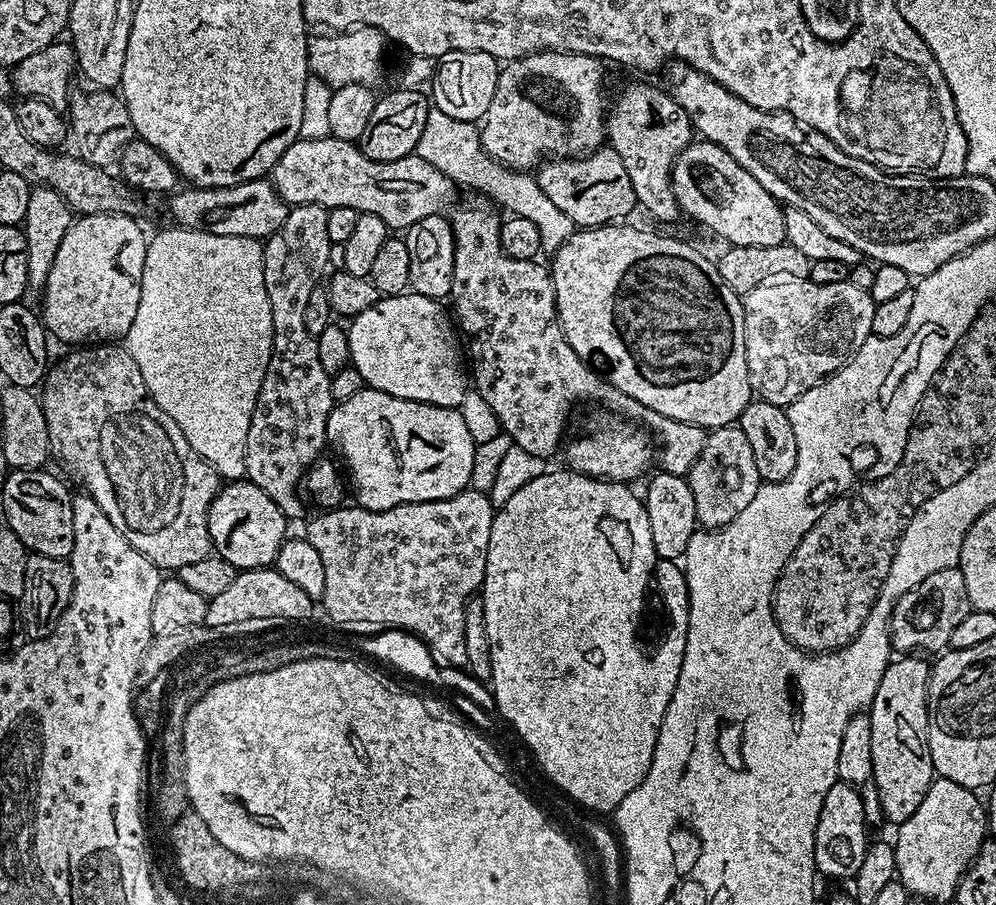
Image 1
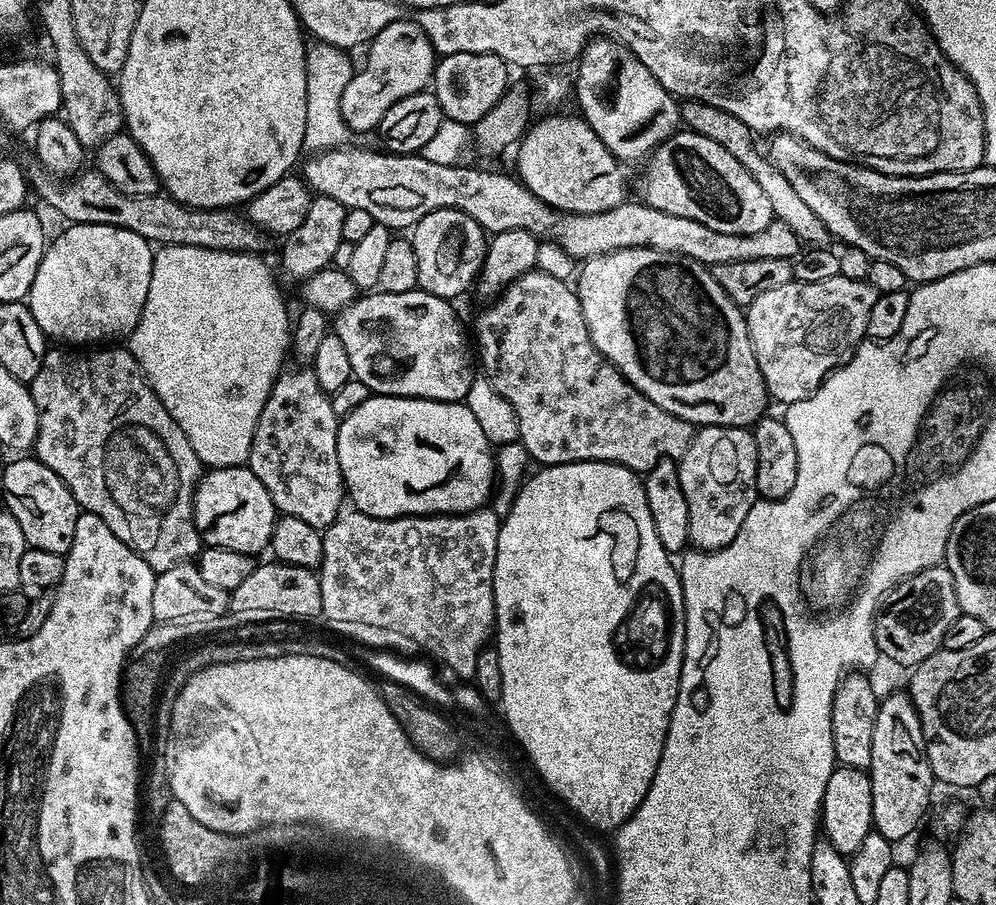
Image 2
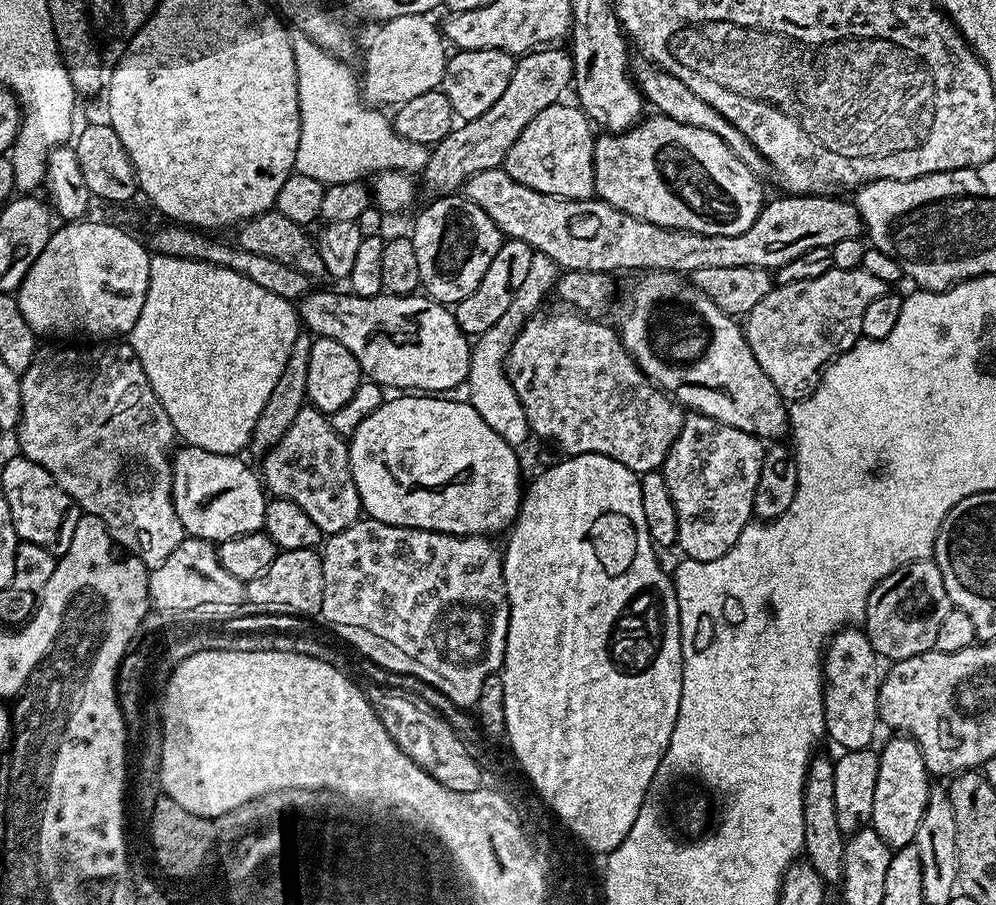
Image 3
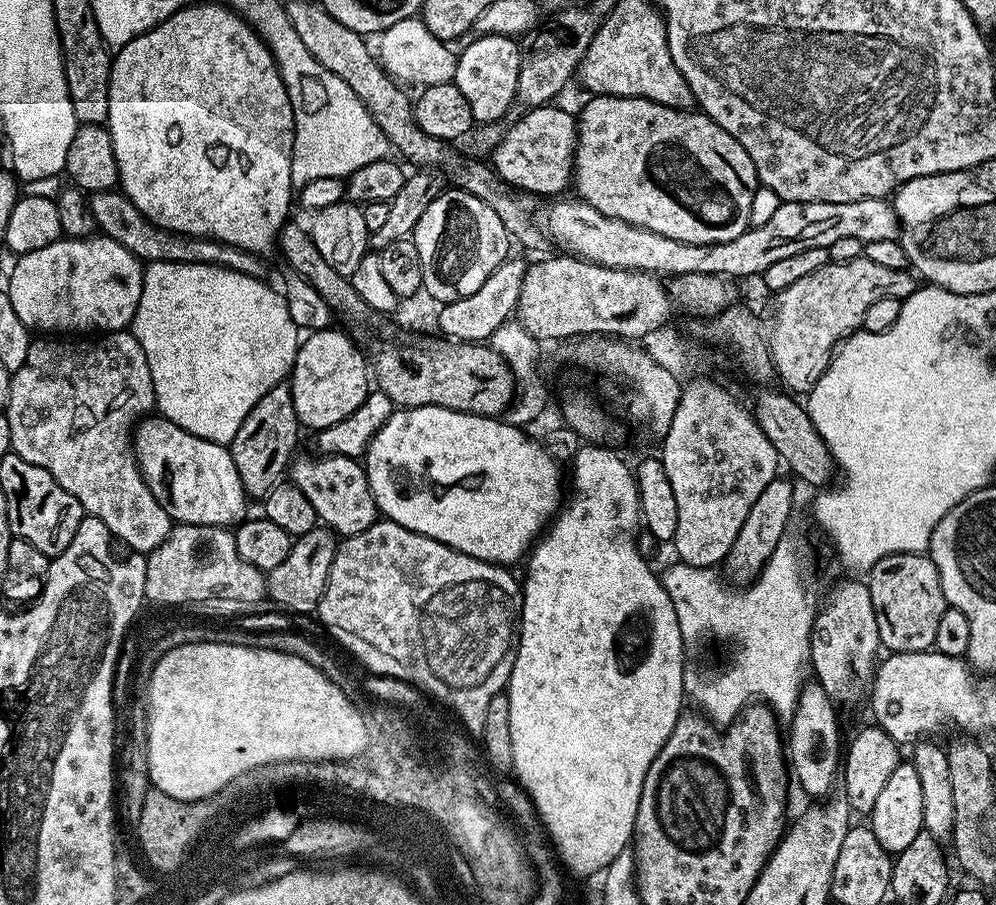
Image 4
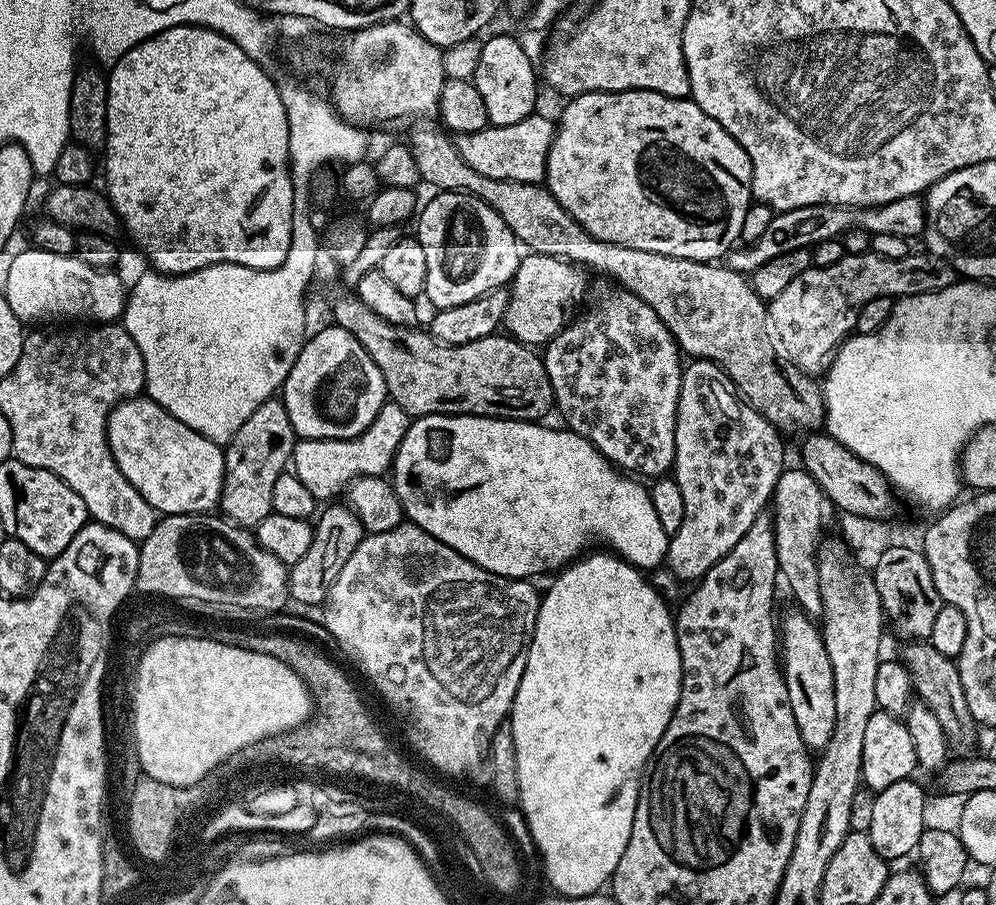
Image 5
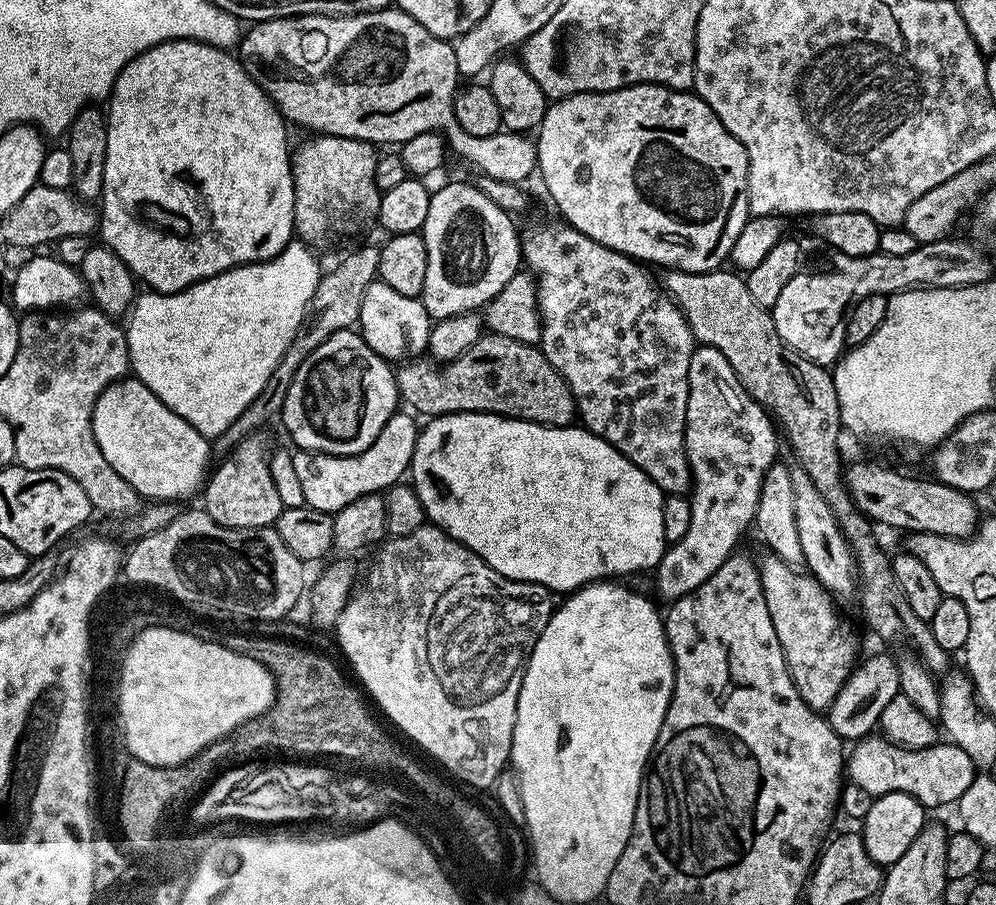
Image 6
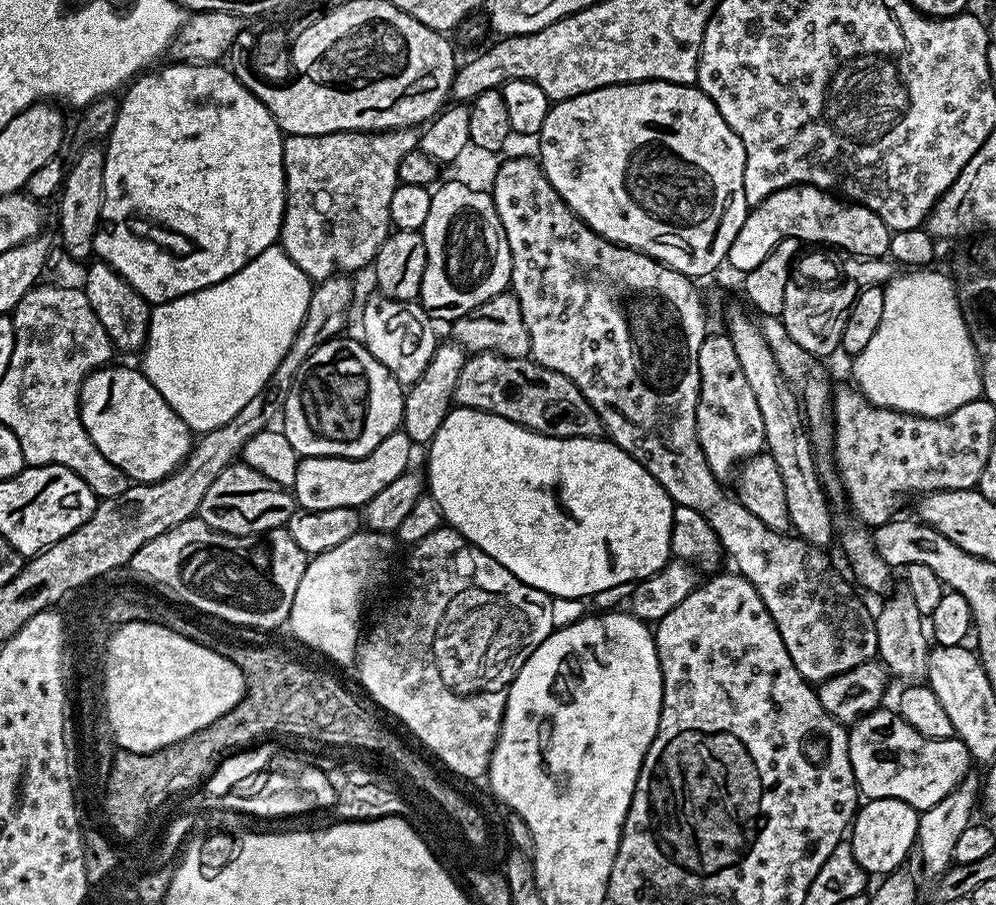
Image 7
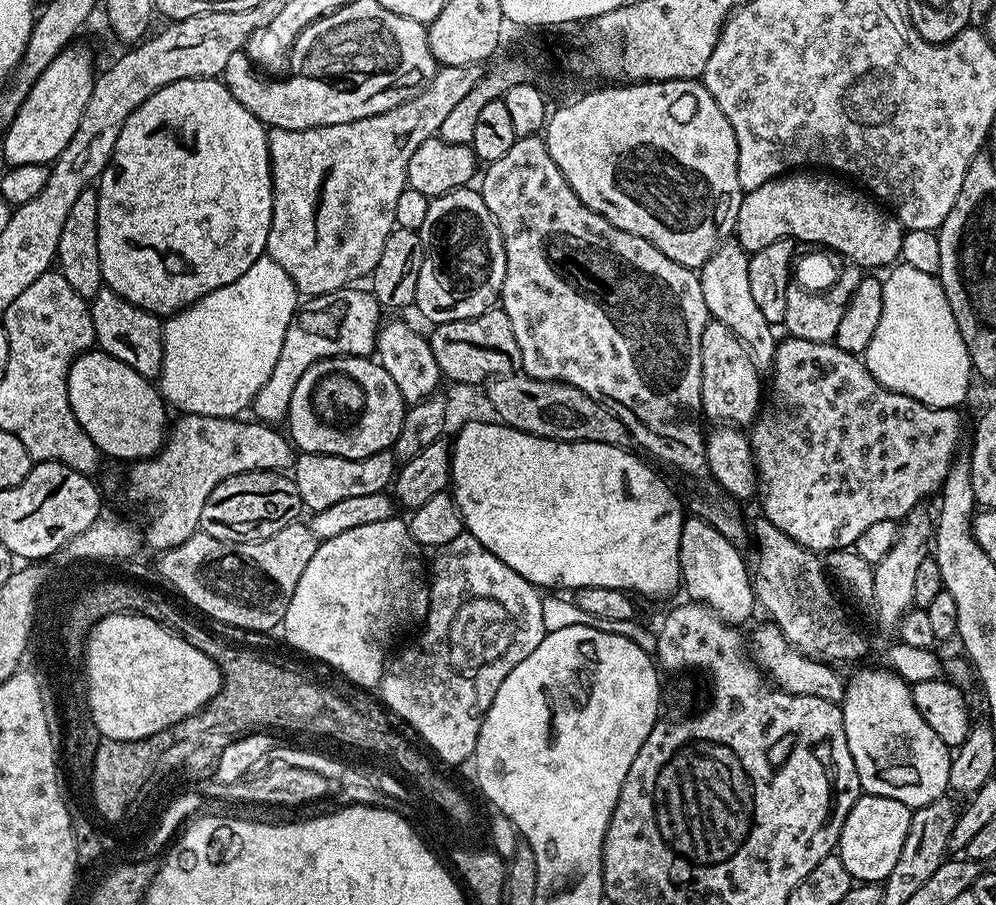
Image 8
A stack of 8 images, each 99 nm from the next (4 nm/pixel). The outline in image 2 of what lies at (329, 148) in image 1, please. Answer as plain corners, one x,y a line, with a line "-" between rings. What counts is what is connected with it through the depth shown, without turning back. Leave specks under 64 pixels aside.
341,146
338,148
330,148
326,152
317,152
309,155
303,161
304,172
302,171
302,179
313,193
317,196
329,196
334,198
334,202
338,202
345,210
349,208
357,208
358,210
367,210
373,222
384,224
389,230
397,230
396,228
411,229
419,220
426,218
426,214
430,214
434,210
442,210
443,208
453,208
454,210
462,210
462,214
470,214
470,218
474,218
474,222
478,222
478,226
482,226
485,233
495,234
502,230
530,230
538,238
544,238
549,232
551,239
557,244
562,251
568,256
575,258
577,261
583,262
589,256
601,256
602,254
610,254
614,250
626,250
627,248
653,248
654,250
666,250
670,254
682,254
686,258
694,258
694,262
702,262
709,266
713,264
721,264
722,262
740,262
750,258
782,258
783,260
792,260
793,257
801,251
801,241
796,239
796,235
790,230
790,226
786,226
781,220
773,219
770,226
766,226
766,230
760,230
758,234
722,234
722,230
710,230
710,226
702,226
702,222
694,222
694,218
678,218
678,214
666,214
662,210
654,210
654,206
643,202
625,202
614,206
614,210
604,210
598,214
574,214
573,212
557,212
549,204
543,204
538,197
534,195
526,185
521,184
519,179
513,175
506,176
502,172
486,172
482,168
460,168
459,163
439,164
438,162
430,162
423,154
409,154
406,156
398,156
383,150
375,150
371,152
368,148
352,148
353,146

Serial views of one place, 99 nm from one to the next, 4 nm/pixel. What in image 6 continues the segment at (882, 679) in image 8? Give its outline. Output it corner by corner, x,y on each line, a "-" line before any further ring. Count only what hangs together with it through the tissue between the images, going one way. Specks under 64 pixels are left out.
869,734
857,741
856,748
846,760
846,772
852,780
864,792
869,792
869,797
875,798
885,796
891,792
905,792
910,794
918,803
924,805
925,809
932,810
939,804
955,805
961,798
962,794
966,794
970,782
978,774
977,766
974,762
970,762
966,752
958,745
951,742
937,742
929,748
900,748
896,744
891,744
889,740
884,739
880,734

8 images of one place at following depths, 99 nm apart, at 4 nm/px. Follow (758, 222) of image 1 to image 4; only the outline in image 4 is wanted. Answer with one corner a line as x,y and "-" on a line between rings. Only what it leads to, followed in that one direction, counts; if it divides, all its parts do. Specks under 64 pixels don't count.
592,96
589,104
578,112
576,122
576,154
572,157
572,174
574,177
575,195
602,214
610,218
618,218
627,224
633,224
646,230
654,230
654,234
662,234
666,238
678,238
678,242
691,244
717,244
730,242
730,238
738,238
749,228
750,202
754,202
754,194
758,187
754,162
750,162
750,154
742,150
742,146
722,126
705,116
700,110
685,110
662,106
658,102
650,102
646,98
633,96

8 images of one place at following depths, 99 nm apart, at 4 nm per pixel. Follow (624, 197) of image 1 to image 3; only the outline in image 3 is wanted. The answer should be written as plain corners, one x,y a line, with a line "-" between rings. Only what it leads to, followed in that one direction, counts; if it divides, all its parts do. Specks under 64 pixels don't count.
572,102
551,104
518,134
518,142
510,146
510,154
506,154
502,167
514,182
530,186
530,190
561,196
563,200
590,200
596,190
595,145
593,125
581,108

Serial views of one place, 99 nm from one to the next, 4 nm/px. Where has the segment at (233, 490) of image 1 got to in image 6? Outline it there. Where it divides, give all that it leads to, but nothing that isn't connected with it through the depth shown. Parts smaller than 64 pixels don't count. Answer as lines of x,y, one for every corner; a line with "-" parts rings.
125,378
116,380
110,386
106,386
106,390
102,390
102,394
98,394
98,402
94,402
92,425
94,426
94,438
98,442
98,450
102,450
102,455
106,457
106,462
110,462
110,466
114,466
114,470
118,470
118,474
122,474
122,478
126,478
126,482
130,482
130,486
136,491
136,495
145,501
181,502
180,500
186,499
191,492
199,493
201,491
202,485
205,483
206,477
210,472
210,464
208,468
208,448
210,452
209,437
203,436
198,430
194,430
194,426
190,426
190,422
186,422
186,418
174,414
174,410
170,410
170,406
163,404
140,380

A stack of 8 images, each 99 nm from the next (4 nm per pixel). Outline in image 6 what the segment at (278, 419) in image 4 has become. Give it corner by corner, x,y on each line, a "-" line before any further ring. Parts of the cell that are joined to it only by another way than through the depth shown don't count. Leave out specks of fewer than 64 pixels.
253,434
237,444
207,477
202,488
203,511
208,512
214,522
227,528
266,528
275,525
285,507
282,498
278,498
278,486
274,486
269,459
270,447
264,434

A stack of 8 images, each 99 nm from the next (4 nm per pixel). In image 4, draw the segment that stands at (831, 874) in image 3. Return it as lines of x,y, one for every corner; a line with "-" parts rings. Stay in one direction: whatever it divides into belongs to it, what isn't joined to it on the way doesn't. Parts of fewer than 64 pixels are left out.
808,682
801,690
800,701
790,718
792,740
790,736
786,746
790,772
806,795
816,796
812,798
827,797
835,789
832,787
838,784
838,773
842,768
842,740
840,744
840,720
836,712
837,705
833,704
823,686
817,682

